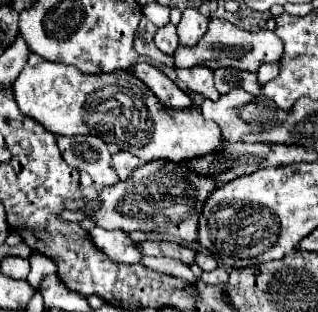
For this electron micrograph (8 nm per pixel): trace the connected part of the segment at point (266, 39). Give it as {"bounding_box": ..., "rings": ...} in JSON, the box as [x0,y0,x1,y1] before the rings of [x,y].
{"bounding_box":[175,19,283,73],"rings":[[[213,19],[209,23],[209,29],[207,29],[205,37],[199,41],[199,45],[195,45],[195,47],[179,47],[175,51],[175,67],[177,69],[181,69],[181,67],[191,69],[195,65],[207,65],[211,69],[233,67],[233,69],[255,73],[263,63],[279,63],[281,53],[283,53],[283,43],[273,31],[261,29],[257,33],[251,33],[251,31],[237,29],[235,25],[231,25],[231,23],[223,21],[223,19]]]}

